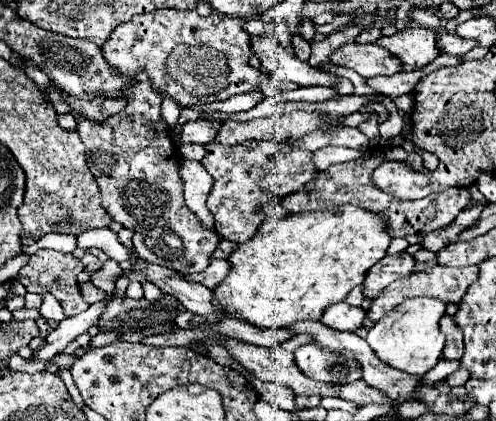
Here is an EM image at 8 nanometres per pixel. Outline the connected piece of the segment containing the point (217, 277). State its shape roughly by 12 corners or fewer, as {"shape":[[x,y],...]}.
{"shape":[[213,259],[203,273],[187,279],[215,289],[229,275],[229,261]]}

